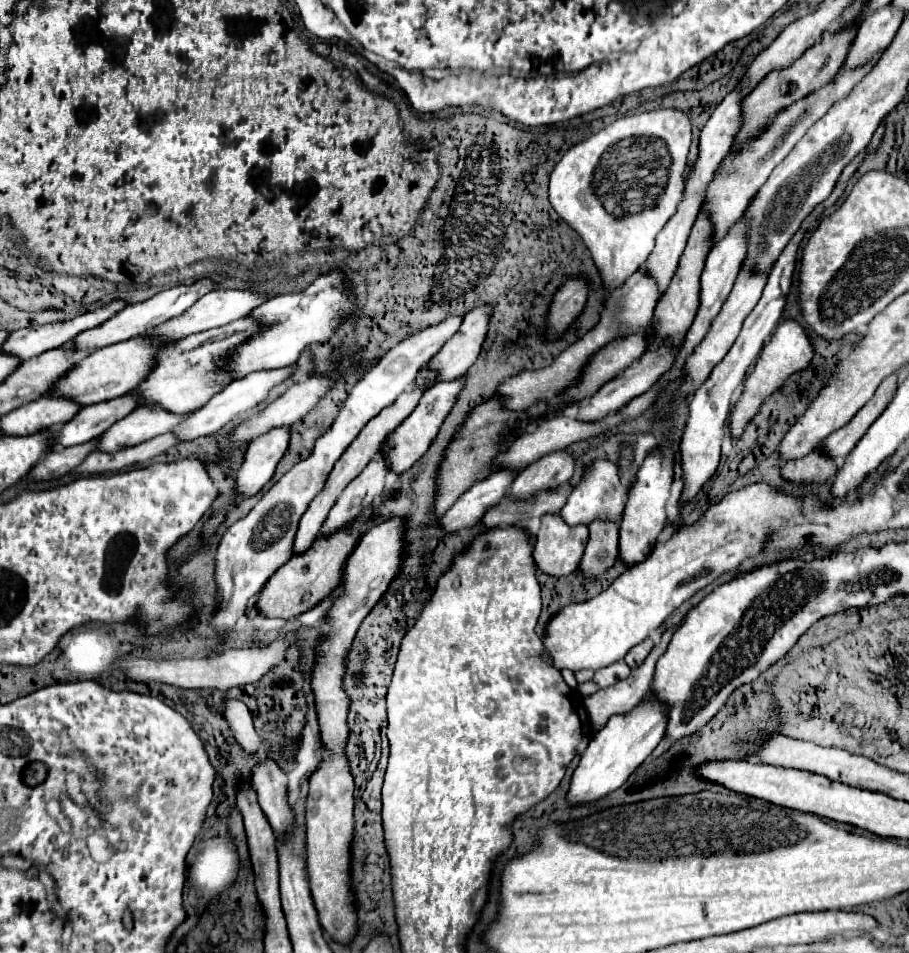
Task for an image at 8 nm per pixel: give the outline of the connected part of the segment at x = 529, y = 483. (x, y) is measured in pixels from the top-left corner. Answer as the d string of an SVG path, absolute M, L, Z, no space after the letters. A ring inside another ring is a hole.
M567 450L547 454L537 462L529 464L521 474L517 474L511 486L511 496L527 500L537 490L561 486L563 482L569 482L569 478L573 476L573 468L575 458Z

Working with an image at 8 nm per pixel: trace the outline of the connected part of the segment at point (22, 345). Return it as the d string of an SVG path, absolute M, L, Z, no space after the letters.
M115 300L109 306L77 316L69 322L53 322L45 326L29 326L23 330L15 330L5 340L5 346L1 348L1 352L9 352L9 356L17 356L19 360L29 360L51 348L61 348L71 338L75 338L81 330L89 330L103 324L121 308L125 308L125 302Z

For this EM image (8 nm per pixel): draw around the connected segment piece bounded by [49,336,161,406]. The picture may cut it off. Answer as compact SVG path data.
M145 336L99 348L99 350L91 352L89 356L85 356L83 360L79 360L67 374L63 374L59 384L53 384L53 390L49 390L49 392L53 396L73 400L81 406L119 398L123 394L127 394L129 390L133 390L137 386L137 382L141 382L141 378L145 378L149 374L149 366L153 366L153 354L159 348L161 346L157 342L153 342Z

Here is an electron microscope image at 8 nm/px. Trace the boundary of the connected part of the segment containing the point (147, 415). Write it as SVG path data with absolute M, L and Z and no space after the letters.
M137 408L99 436L95 452L113 452L123 450L125 446L137 446L149 438L169 432L181 422L181 418L185 416L175 416L159 408Z

